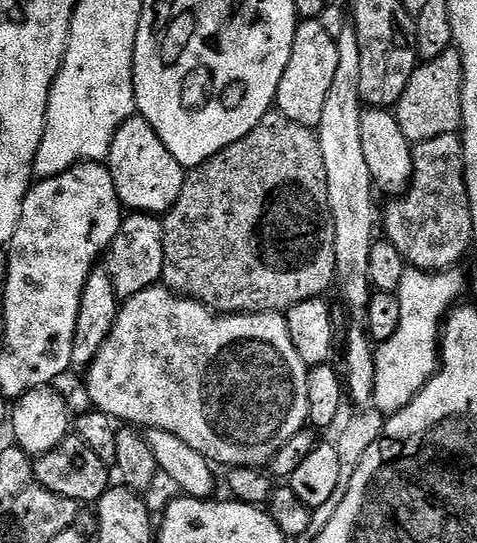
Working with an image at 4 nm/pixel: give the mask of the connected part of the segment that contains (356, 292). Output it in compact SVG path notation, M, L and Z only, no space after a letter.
M345 33L337 40L339 45L339 60L337 61L337 73L333 73L333 85L329 85L329 93L325 101L325 109L321 113L321 121L317 125L317 134L319 136L319 144L323 150L323 160L325 161L325 173L327 174L327 206L331 209L331 220L335 222L335 269L337 272L337 287L343 290L343 299L352 307L353 310L359 313L366 312L367 303L371 300L373 288L370 279L367 278L369 273L369 249L373 240L376 238L375 227L377 231L377 211L375 215L375 203L371 200L371 191L373 187L368 182L369 176L366 172L365 153L361 149L361 121L363 120L361 114L361 96L359 90L361 89L361 49L359 48L359 40L355 38L354 34Z

